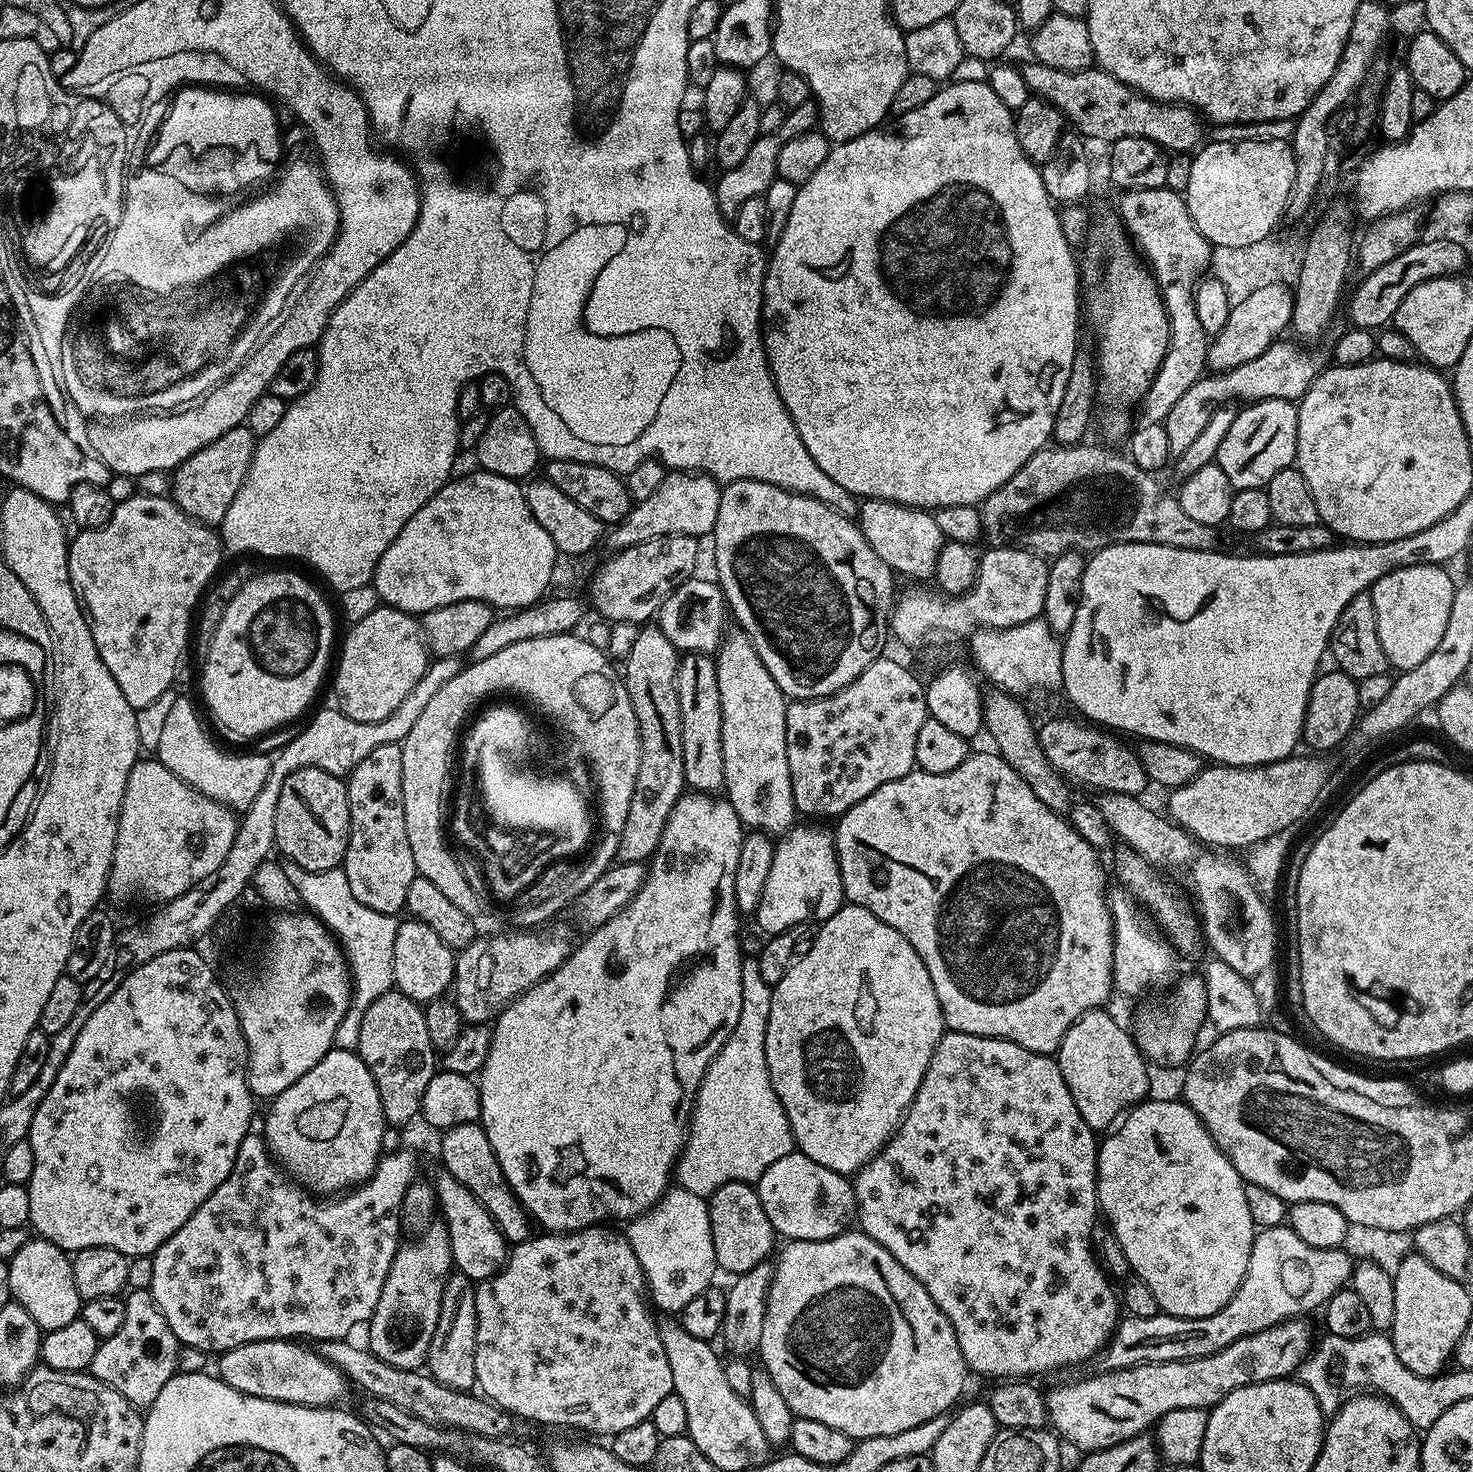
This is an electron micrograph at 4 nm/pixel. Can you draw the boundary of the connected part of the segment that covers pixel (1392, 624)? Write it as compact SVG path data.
M1406 566L1378 578L1378 582L1372 585L1374 614L1378 614L1378 638L1382 638L1382 650L1386 650L1386 658L1393 669L1405 672L1434 654L1434 646L1438 646L1446 630L1446 621L1450 619L1450 602L1454 602L1457 587L1448 571L1444 566Z

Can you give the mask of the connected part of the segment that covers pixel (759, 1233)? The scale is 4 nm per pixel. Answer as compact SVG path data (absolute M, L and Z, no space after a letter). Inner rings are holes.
M726 1182L707 1197L710 1214L710 1234L714 1238L714 1258L721 1273L739 1274L754 1270L754 1266L765 1263L768 1255L777 1247L778 1233L772 1228L766 1210L758 1198L755 1187L746 1182Z

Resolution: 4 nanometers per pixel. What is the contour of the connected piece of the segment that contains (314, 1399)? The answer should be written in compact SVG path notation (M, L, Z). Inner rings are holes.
M292 1338L278 1340L259 1340L231 1348L229 1352L219 1357L220 1369L218 1375L234 1390L254 1398L277 1400L283 1404L301 1404L307 1408L330 1408L341 1403L340 1400L350 1389L350 1381L343 1372L338 1371L333 1364L328 1364L320 1356L319 1351L303 1348L303 1343Z

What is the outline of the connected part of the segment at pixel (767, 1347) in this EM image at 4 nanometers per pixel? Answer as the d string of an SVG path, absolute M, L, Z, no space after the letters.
M846 1230L841 1236L835 1236L829 1240L793 1240L785 1243L785 1248L779 1249L780 1261L775 1261L772 1270L772 1285L768 1287L768 1305L766 1306L766 1322L762 1322L762 1342L758 1349L758 1357L762 1363L763 1371L770 1374L770 1378L774 1378L774 1386L778 1386L778 1390L782 1393L782 1398L786 1398L786 1406L790 1406L793 1417L810 1418L814 1422L823 1422L825 1426L834 1426L834 1430L842 1430L842 1434L851 1436L853 1441L865 1440L866 1438L878 1438L878 1434L898 1434L901 1430L914 1430L914 1426L922 1426L922 1422L930 1422L930 1418L945 1415L949 1410L957 1407L956 1399L964 1392L964 1372L966 1373L966 1365L962 1358L962 1350L958 1346L958 1338L954 1334L954 1326L950 1326L950 1318L946 1318L946 1314L942 1314L942 1310L938 1310L938 1306L934 1302L934 1298L930 1298L930 1294L926 1294L926 1286L922 1286L922 1282L918 1282L918 1278L914 1278L914 1274L910 1274L910 1270L906 1270L906 1266L902 1266L902 1262L898 1262L898 1258L894 1258L894 1254L890 1254L890 1250L886 1250L886 1246L878 1246L878 1242L874 1242L874 1238L870 1238L864 1232L859 1230Z

